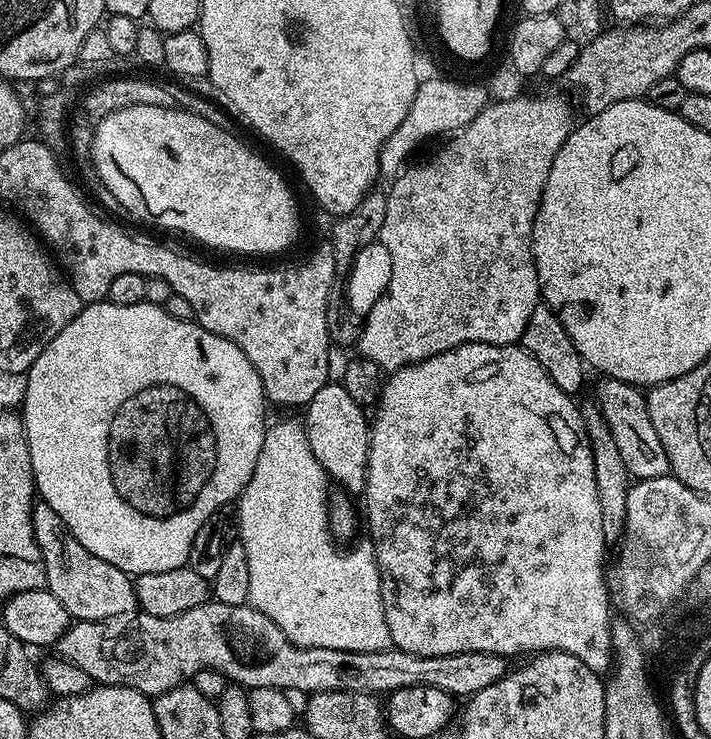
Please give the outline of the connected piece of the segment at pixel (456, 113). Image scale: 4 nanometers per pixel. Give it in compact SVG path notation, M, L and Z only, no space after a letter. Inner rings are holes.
M446 83L425 84L422 88L417 84L414 102L410 106L410 114L406 114L406 118L402 118L398 130L394 130L394 134L390 134L390 138L386 138L380 151L381 177L395 178L399 176L409 161L413 159L413 157L411 158L412 151L423 140L428 140L431 136L440 136L443 132L455 134L466 127L483 110L484 105L489 103L490 96L487 96L488 94L483 88L465 90L463 87L453 87L452 84Z

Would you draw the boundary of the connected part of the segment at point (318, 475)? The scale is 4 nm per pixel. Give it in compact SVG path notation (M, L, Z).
M298 419L280 420L277 424L269 423L262 438L262 451L258 454L258 462L254 466L254 474L244 487L244 493L238 498L240 504L240 524L238 520L238 540L246 550L246 562L250 562L250 604L258 609L270 622L277 624L286 638L299 648L329 648L330 650L350 650L351 652L380 652L390 644L390 630L386 626L384 603L380 593L380 568L376 565L376 549L371 543L360 544L353 552L340 552L341 545L334 539L334 533L328 527L328 488L326 473L319 464L314 451L311 450L310 438L307 437L305 425Z

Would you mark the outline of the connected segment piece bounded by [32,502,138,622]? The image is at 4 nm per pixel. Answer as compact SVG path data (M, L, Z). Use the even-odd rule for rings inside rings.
M43 502L32 509L32 525L34 538L38 542L38 550L42 554L42 562L46 566L46 585L49 592L66 606L69 617L73 621L95 620L107 622L127 617L137 611L136 585L133 577L127 572L118 570L118 566L110 566L110 562L102 562L54 514L54 510Z

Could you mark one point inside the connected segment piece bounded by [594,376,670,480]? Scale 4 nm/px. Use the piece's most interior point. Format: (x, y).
(625, 407)

